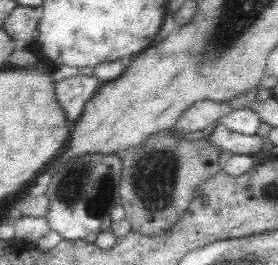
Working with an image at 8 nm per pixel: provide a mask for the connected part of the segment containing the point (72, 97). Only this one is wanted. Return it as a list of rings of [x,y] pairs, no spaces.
[[[77,74],[54,82],[56,101],[71,125],[80,119],[85,105],[99,88],[100,80],[96,80],[94,76]]]

